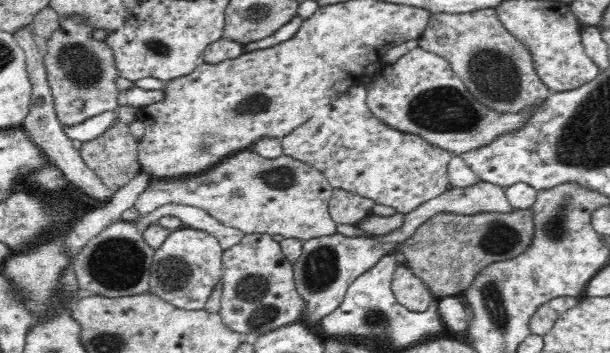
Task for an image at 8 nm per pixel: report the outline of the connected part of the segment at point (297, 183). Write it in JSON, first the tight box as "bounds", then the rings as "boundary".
{"bounds":[135,148,337,241],"boundary":[[[251,148],[227,155],[217,165],[191,177],[155,179],[135,201],[135,209],[150,214],[162,205],[190,205],[204,209],[217,221],[245,234],[267,233],[279,239],[307,241],[337,233],[328,212],[334,188],[318,169],[288,155],[263,157]]]}

